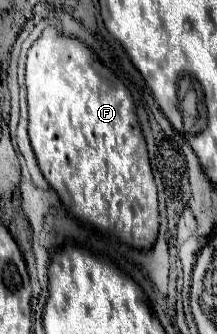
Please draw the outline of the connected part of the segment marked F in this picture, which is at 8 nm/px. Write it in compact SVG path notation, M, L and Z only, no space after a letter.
M45 28L41 38L31 46L27 54L25 84L29 102L29 140L45 180L59 194L63 206L77 220L97 230L109 230L133 248L149 250L159 230L157 188L129 90L117 84L113 72L99 62L87 44L63 36L57 28Z

